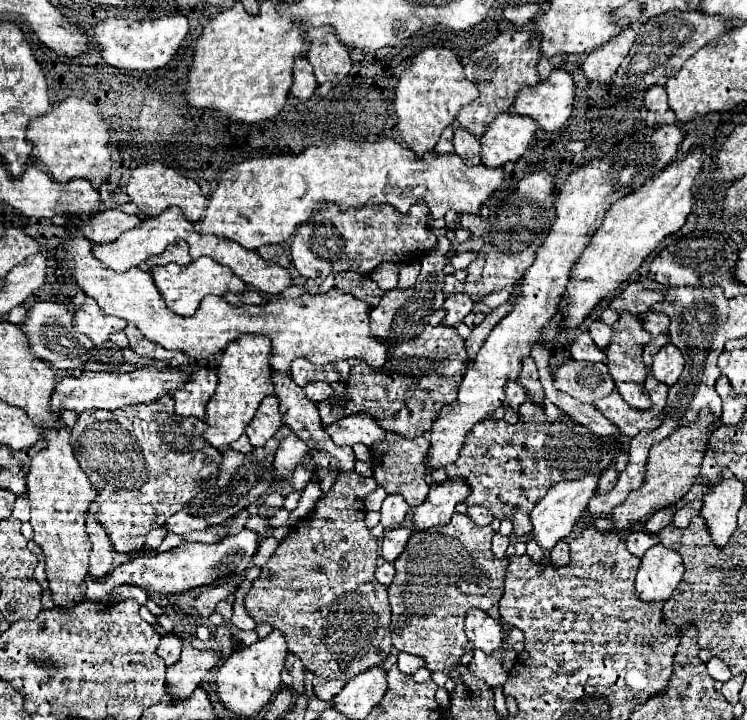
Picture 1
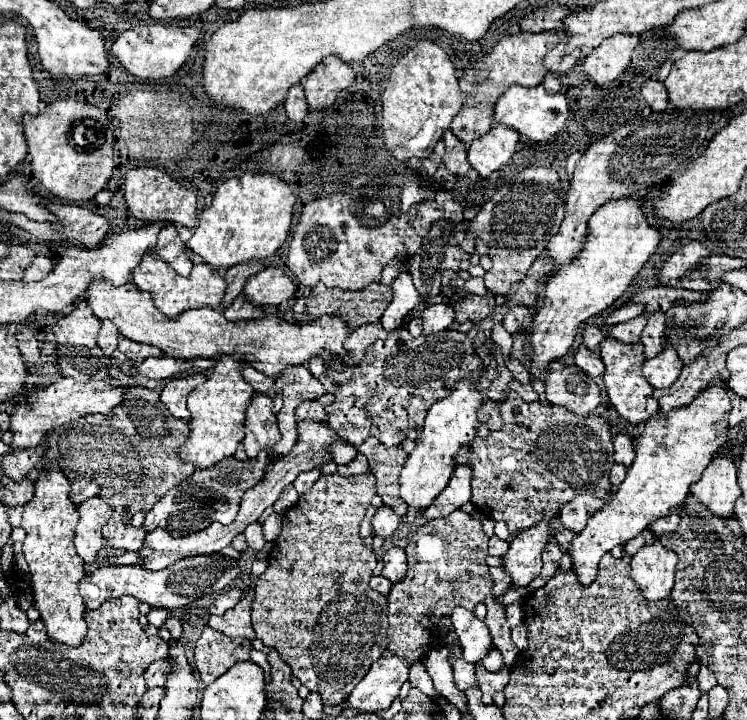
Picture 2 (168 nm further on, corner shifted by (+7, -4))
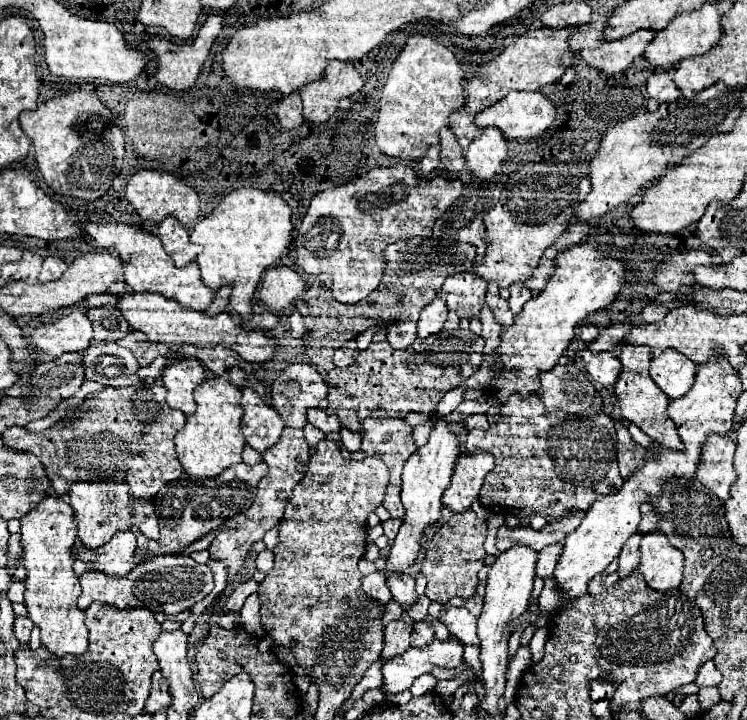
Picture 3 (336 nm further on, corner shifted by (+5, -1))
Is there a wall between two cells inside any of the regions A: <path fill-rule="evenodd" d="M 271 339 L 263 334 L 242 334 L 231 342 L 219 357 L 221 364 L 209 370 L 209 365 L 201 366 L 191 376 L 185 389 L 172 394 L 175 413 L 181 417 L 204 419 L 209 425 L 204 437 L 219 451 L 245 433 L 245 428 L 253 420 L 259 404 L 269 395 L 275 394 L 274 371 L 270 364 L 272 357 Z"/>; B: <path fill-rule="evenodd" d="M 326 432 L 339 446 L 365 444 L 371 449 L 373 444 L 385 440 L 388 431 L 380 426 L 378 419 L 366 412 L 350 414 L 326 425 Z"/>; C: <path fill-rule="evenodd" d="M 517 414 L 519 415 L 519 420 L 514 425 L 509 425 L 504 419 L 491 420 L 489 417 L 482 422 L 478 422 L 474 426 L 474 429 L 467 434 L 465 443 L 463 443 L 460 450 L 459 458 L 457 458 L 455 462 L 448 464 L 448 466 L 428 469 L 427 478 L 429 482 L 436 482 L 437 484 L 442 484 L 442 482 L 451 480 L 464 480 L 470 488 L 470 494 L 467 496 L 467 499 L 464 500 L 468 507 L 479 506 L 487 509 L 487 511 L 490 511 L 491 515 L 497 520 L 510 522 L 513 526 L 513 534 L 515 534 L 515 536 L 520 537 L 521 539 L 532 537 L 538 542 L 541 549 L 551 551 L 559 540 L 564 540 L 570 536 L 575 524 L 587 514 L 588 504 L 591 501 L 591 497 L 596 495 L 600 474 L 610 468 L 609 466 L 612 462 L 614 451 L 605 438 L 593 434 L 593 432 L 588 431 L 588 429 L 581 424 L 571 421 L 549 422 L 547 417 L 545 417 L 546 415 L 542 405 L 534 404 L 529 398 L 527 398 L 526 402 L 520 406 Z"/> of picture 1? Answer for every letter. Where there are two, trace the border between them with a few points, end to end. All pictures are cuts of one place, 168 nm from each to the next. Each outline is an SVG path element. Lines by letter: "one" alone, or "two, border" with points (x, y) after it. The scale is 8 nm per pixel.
A: two, border (216, 370), (217, 385), (205, 406), (204, 419)
B: one
C: two, border (599, 475), (596, 472), (587, 472), (575, 479), (556, 483), (530, 511), (530, 536)

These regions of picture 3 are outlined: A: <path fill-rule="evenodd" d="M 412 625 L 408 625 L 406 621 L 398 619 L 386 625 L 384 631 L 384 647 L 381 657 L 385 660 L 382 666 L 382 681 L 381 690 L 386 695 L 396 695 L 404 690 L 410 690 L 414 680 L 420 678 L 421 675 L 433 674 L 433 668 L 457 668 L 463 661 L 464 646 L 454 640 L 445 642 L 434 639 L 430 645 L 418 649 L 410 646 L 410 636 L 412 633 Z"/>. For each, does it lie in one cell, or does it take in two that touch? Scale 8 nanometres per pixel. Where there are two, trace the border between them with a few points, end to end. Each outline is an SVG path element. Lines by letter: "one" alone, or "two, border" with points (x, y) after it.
A: two, border (410, 647), (402, 653), (385, 660)

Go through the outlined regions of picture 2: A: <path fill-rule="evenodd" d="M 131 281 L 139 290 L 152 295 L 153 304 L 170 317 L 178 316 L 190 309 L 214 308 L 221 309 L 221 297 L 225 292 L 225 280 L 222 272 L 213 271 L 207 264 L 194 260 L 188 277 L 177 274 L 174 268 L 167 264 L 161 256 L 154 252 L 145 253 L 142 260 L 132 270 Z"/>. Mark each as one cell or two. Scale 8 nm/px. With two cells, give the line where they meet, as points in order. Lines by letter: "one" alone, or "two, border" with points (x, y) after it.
A: one

